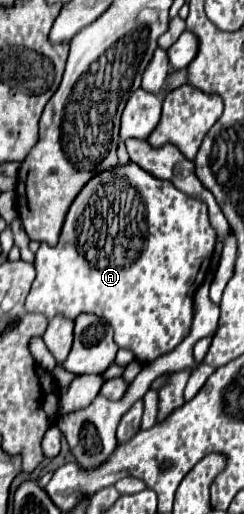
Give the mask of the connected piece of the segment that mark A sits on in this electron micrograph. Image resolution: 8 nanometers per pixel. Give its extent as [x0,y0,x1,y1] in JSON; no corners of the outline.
[25,163,217,365]

